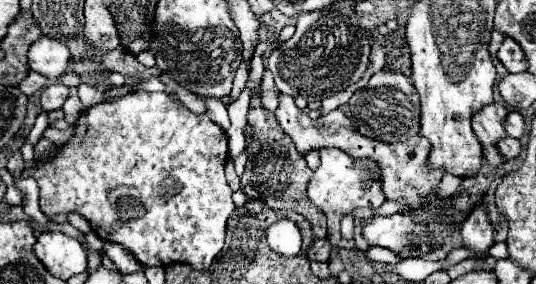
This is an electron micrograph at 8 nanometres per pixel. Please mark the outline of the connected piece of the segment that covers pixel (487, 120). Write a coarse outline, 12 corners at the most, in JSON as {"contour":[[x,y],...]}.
{"contour":[[495,105],[473,115],[483,157],[495,169],[505,163],[495,143],[509,109]]}

